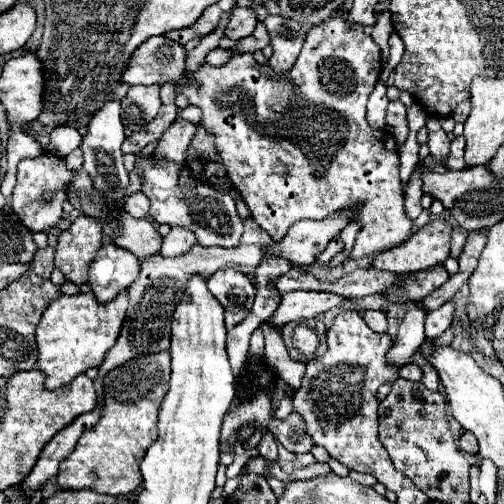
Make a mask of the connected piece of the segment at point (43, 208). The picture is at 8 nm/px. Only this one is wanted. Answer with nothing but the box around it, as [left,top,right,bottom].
[11,154,71,232]

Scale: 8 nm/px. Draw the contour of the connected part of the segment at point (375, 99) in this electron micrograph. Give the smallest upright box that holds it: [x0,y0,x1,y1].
[367,80,389,130]

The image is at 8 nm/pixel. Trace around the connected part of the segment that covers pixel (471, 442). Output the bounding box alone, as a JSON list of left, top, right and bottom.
[461,432,479,454]

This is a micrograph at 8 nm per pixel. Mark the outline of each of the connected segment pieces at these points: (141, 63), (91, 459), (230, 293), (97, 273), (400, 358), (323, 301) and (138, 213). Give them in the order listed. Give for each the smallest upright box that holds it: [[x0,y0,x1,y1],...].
[[121,36,185,84],[57,352,169,494],[207,268,255,312],[89,242,141,302],[387,304,425,366],[267,290,347,328],[125,192,149,218]]

